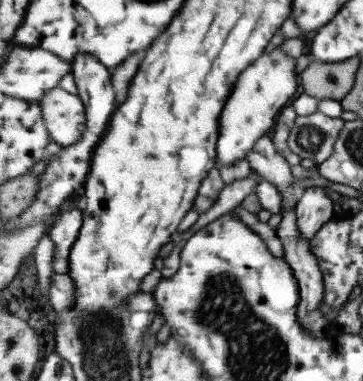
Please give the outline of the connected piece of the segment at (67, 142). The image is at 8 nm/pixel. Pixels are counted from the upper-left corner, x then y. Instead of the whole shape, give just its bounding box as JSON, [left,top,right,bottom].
[40,86,89,147]

